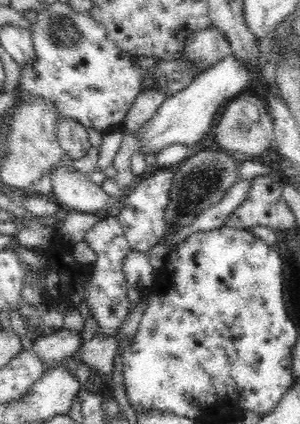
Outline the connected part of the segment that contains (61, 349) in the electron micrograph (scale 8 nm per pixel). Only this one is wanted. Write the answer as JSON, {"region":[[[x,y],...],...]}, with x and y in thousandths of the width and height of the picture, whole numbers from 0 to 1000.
{"region":[[[203,774],[117,797],[103,818],[120,844],[173,870],[193,868],[217,844],[243,840],[277,811],[270,783]]]}

